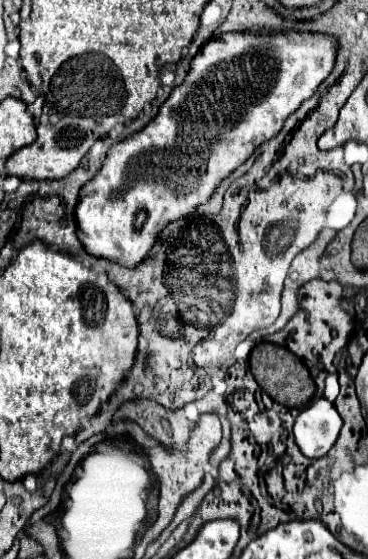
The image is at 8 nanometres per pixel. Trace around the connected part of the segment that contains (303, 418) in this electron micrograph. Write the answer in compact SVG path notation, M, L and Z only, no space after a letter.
M319 398L311 402L295 420L295 444L307 458L323 458L335 444L341 430L341 416L335 406Z

